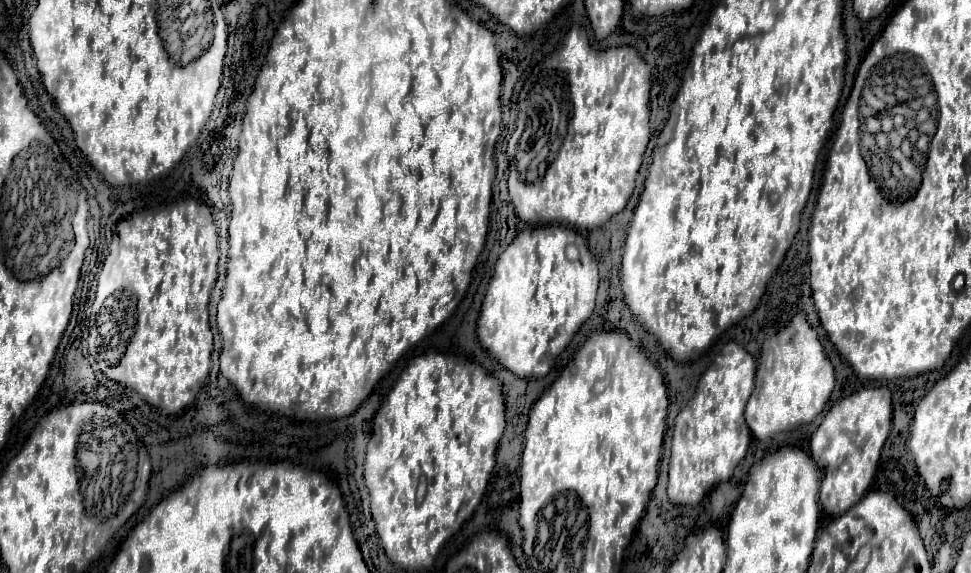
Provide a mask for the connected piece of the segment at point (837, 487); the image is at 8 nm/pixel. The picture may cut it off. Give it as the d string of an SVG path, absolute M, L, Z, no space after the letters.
M864 388L838 400L810 438L810 454L824 468L820 504L830 516L856 506L872 486L882 446L892 426L892 394L888 388Z

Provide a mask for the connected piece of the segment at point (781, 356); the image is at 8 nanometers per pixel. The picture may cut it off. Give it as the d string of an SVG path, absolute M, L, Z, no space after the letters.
M798 312L780 332L762 344L756 386L746 404L746 422L754 438L766 440L774 432L792 430L798 424L812 422L822 412L832 390L834 366L826 358L816 332L806 320L806 314Z

